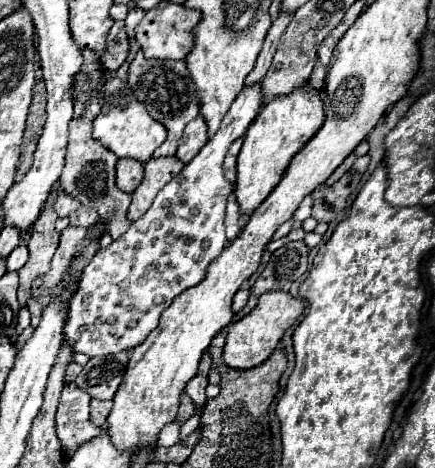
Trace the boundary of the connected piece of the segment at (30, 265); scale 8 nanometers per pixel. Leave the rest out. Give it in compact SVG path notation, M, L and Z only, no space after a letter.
M48 205L48 209L40 215L40 219L34 225L32 231L32 239L28 241L28 249L30 249L30 259L28 263L20 269L20 287L18 287L18 301L22 307L28 305L30 299L30 291L32 291L32 283L36 277L44 275L50 269L50 261L52 255L58 247L60 241L60 233L54 227L54 221L58 219L56 211L52 209L52 205Z

